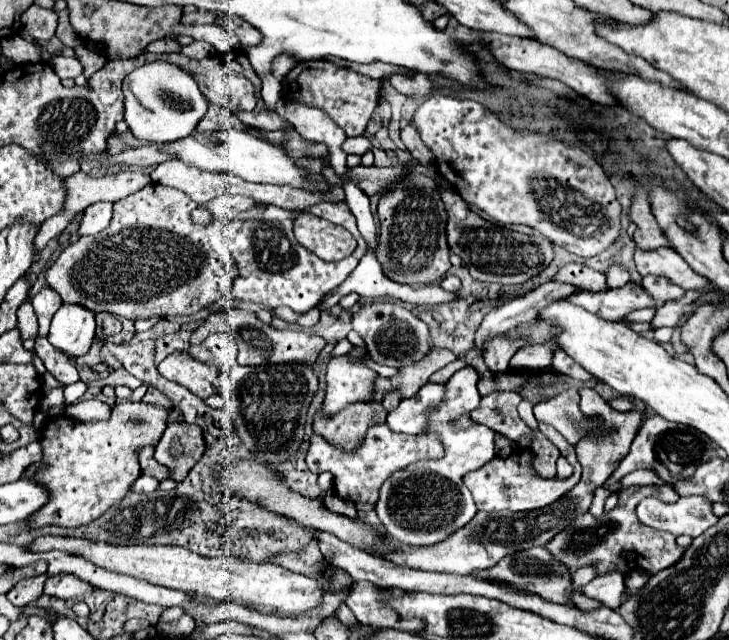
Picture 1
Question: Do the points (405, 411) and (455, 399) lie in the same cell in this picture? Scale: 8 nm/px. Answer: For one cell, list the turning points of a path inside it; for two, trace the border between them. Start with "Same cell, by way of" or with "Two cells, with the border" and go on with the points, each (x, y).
Two cells, with the border (425, 431), (428, 427), (429, 419), (432, 418), (433, 413), (445, 402), (446, 384)

